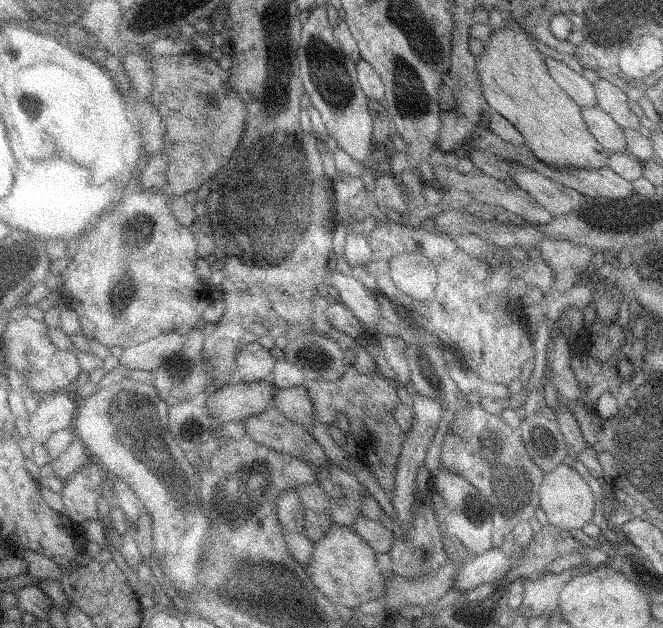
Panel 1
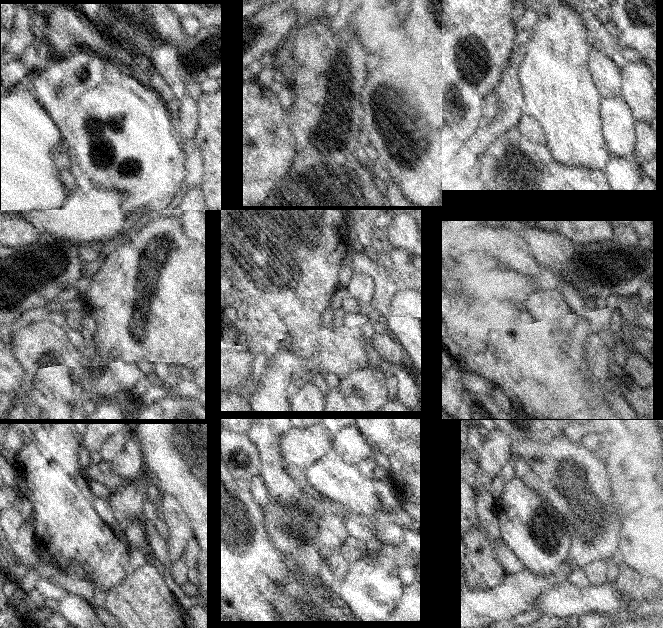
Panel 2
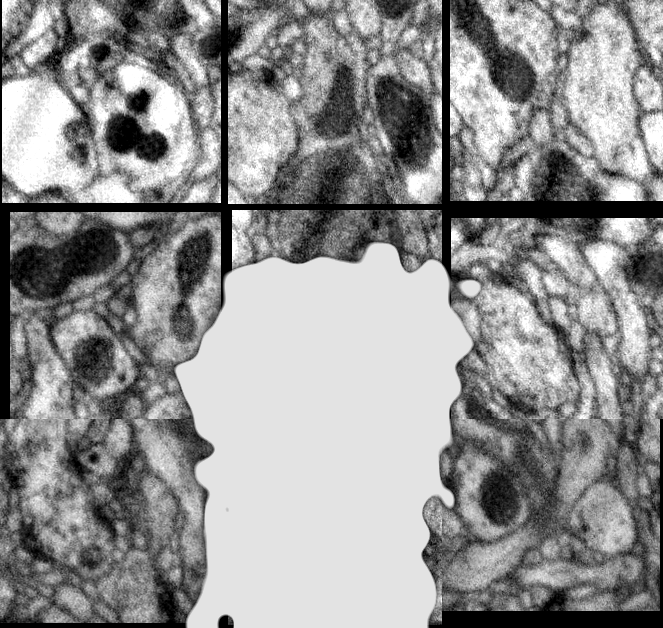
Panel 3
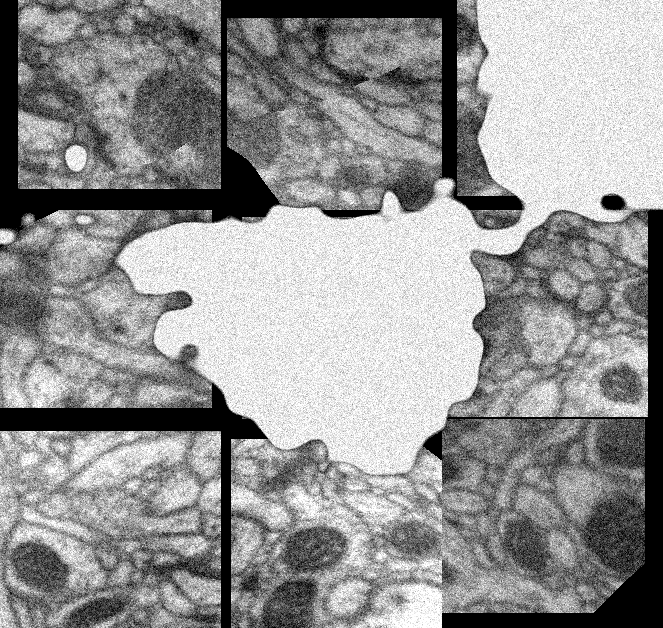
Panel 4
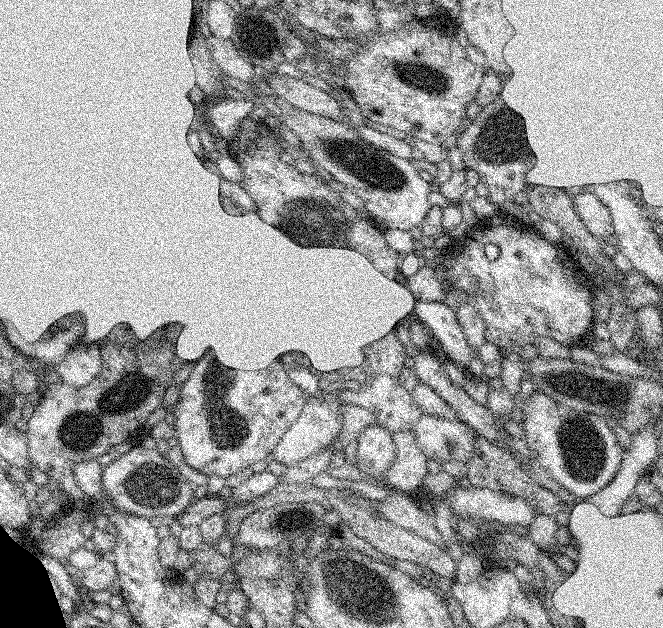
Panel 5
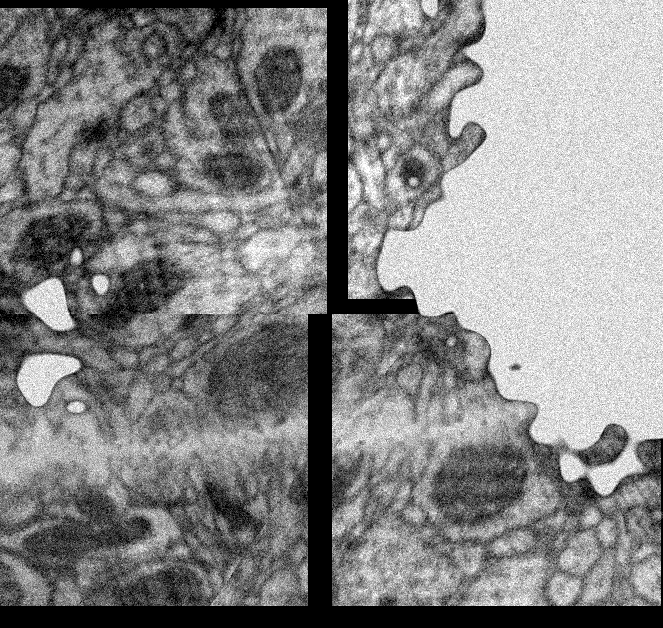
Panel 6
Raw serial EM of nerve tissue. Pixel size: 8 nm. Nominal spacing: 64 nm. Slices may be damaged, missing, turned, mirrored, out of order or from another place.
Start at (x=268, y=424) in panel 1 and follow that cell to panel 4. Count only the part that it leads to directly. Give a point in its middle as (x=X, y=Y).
(x=169, y=448)

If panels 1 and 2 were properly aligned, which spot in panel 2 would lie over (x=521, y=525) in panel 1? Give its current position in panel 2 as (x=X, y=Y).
(x=595, y=563)

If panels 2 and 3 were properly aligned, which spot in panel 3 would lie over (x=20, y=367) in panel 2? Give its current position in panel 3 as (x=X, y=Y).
(x=64, y=357)

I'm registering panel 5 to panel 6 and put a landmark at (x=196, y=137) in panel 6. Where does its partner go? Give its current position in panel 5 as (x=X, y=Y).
(x=248, y=558)

